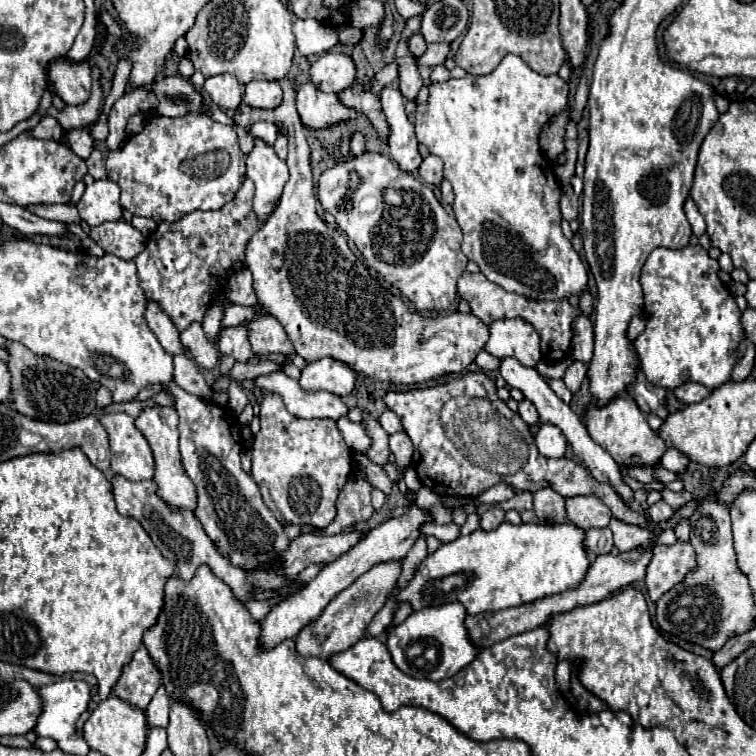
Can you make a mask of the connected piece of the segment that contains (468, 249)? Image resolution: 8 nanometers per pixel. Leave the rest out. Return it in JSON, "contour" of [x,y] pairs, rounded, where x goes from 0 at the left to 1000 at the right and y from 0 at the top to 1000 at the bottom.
{"contour":[[[671,71],[649,98],[642,98],[642,101],[618,98],[615,103],[607,103],[607,106],[597,103],[586,111],[570,111],[567,114],[567,132],[562,138],[552,140],[552,156],[549,156],[552,185],[557,190],[562,190],[570,204],[581,206],[589,214],[589,235],[597,241],[599,254],[602,254],[599,283],[612,304],[612,325],[610,325],[612,336],[636,354],[636,362],[644,370],[660,376],[671,386],[681,386],[681,389],[689,389],[702,397],[742,397],[742,394],[753,394],[755,389],[769,389],[776,381],[776,357],[769,347],[769,339],[758,331],[755,320],[742,307],[742,280],[739,280],[742,249],[739,249],[739,241],[731,230],[729,217],[721,212],[721,206],[713,198],[713,175],[716,175],[718,164],[724,164],[726,156],[734,153],[739,146],[747,146],[750,135],[753,135],[753,111],[750,108],[745,108],[739,101],[716,101],[716,98],[705,95],[687,74]]]}

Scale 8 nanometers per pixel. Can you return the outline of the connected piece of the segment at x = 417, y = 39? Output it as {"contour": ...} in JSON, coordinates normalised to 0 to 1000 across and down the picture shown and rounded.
{"contour":[[[552,42],[549,48],[544,48],[544,53],[538,56],[538,61],[541,61],[541,69],[546,71],[546,74],[557,74],[560,69],[562,69],[562,53],[560,53],[560,48]]]}

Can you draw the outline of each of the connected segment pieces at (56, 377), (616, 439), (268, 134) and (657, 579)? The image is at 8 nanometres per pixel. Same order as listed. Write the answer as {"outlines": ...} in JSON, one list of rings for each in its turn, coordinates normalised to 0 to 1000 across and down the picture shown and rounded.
{"outlines":[[[[9,450],[7,463],[12,466],[9,487],[15,492],[15,537],[25,548],[44,556],[78,561],[89,561],[126,548],[126,511],[107,489],[67,476],[65,471],[44,468],[36,458],[17,450]]],[[[824,521],[813,529],[808,529],[798,540],[784,537],[782,542],[776,542],[774,563],[779,569],[779,577],[795,593],[800,593],[819,616],[829,616],[829,619],[835,619],[835,616],[861,616],[864,619],[874,611],[877,598],[882,598],[880,582],[874,577],[869,577],[869,571],[861,569],[853,548],[845,542],[843,532],[832,521]]],[[[343,159],[343,161],[337,161],[335,167],[332,167],[332,172],[329,172],[337,183],[345,183],[351,190],[361,192],[361,188],[366,185],[366,180],[369,180],[369,169],[364,167],[364,164],[358,164],[358,161],[348,161],[348,159]]],[[[914,717],[866,722],[853,759],[853,778],[858,791],[869,796],[893,772],[903,770],[903,762],[909,762],[914,751],[919,751],[919,728],[914,725]]]]}

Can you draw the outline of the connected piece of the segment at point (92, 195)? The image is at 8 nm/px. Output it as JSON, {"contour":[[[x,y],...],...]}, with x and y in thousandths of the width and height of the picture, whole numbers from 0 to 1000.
{"contour":[[[142,235],[126,238],[120,246],[115,246],[112,257],[102,270],[107,291],[112,291],[120,302],[144,291],[160,291],[163,275],[157,270],[157,257],[157,243]]]}

